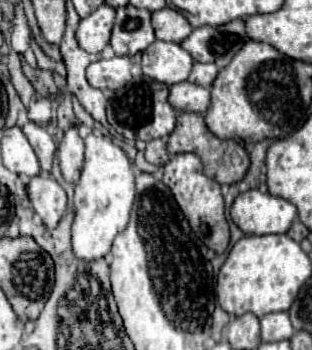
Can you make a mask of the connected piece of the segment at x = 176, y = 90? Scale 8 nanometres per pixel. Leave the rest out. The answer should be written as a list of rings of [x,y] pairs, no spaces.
[[[180,82],[170,86],[170,104],[180,112],[198,112],[204,114],[210,106],[210,92],[192,82]]]

